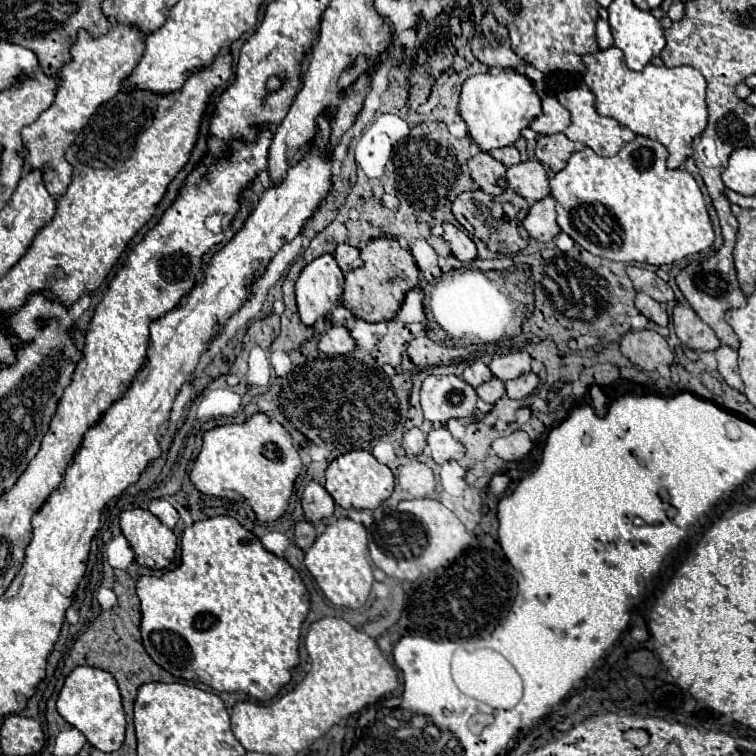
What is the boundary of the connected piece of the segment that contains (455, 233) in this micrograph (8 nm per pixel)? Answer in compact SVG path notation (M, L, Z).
M443 223L443 239L449 243L453 255L463 261L463 263L469 263L477 257L477 249L475 249L475 243L471 241L469 235L465 235L461 229L457 229L455 225L451 223Z

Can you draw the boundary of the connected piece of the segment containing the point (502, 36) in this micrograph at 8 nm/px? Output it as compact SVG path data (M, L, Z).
M485 13L481 23L477 25L471 39L471 51L489 69L515 69L521 63L521 59L511 49L507 29L501 27L491 13Z

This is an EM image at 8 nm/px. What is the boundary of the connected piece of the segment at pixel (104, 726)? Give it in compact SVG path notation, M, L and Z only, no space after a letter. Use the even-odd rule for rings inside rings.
M77 667L65 679L65 685L57 699L59 715L73 727L77 727L91 745L109 753L117 751L125 739L125 713L121 705L121 693L115 677L109 671L95 667Z

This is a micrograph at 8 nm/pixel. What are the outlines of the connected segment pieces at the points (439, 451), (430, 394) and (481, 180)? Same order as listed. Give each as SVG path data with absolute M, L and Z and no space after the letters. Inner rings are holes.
M435 425L427 435L427 443L431 447L431 457L435 463L461 459L465 455L463 443L459 443L445 425Z
M429 375L421 387L421 407L433 423L445 423L451 417L471 417L477 399L475 389L457 375Z
M481 151L479 155L471 157L469 171L481 191L485 191L489 195L499 195L505 191L503 185L505 185L507 167L503 163L499 163L495 157L491 157L489 153Z

